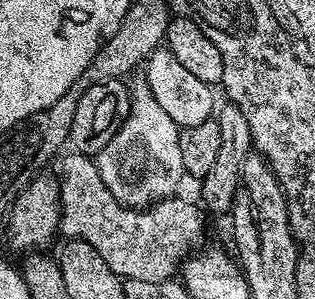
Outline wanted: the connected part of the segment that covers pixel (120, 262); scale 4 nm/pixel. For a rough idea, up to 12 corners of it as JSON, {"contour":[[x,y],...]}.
{"contour":[[89,156],[60,167],[59,234],[124,281],[166,281],[201,246],[181,197],[125,207]]}

